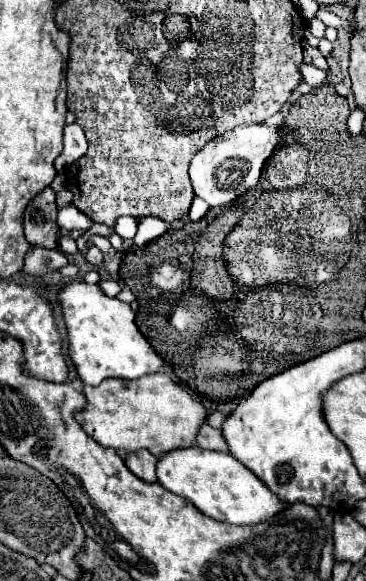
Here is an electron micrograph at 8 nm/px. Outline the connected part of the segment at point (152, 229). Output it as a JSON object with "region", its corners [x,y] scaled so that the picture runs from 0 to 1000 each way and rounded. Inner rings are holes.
{"region":[[[391,373],[374,387],[374,404],[363,408],[369,422],[402,422],[407,415],[440,408],[456,398],[456,384],[423,373]]]}

